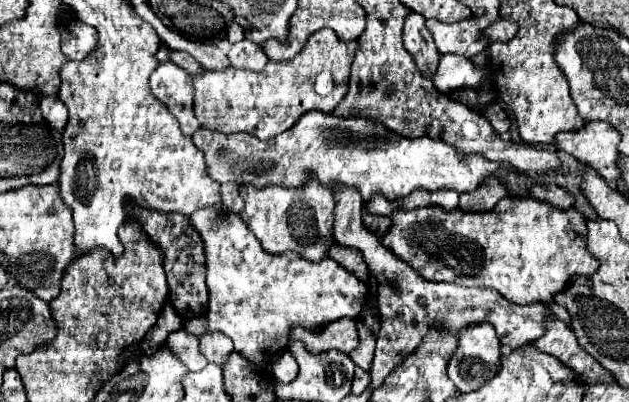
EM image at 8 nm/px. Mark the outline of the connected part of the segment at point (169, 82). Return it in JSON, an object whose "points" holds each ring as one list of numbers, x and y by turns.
{"points":[[174,63,158,65,150,75,150,87,152,93,164,101,170,113,180,121,184,135,192,135,200,127,196,115,192,113,192,81,182,67]]}

